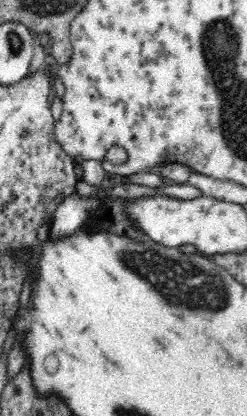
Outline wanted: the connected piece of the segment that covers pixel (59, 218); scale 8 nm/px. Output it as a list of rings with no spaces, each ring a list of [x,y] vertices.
[[[76,194],[68,196],[56,208],[49,222],[47,241],[55,243],[74,235],[100,199],[80,199]]]

